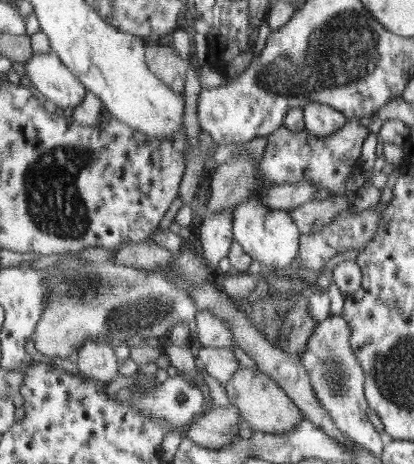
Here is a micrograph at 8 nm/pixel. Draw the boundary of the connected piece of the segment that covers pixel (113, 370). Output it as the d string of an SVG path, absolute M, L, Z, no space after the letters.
M89 340L78 351L78 368L82 374L111 385L121 377L115 346L96 340Z

